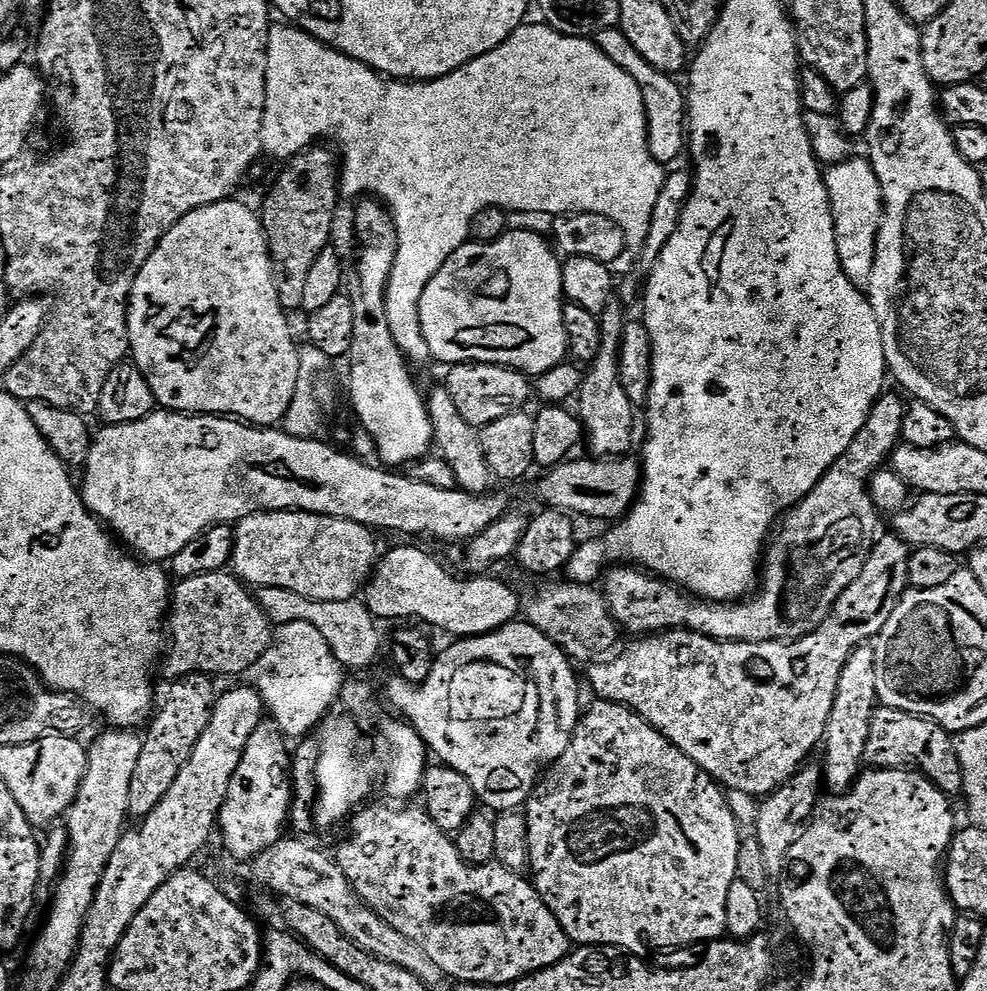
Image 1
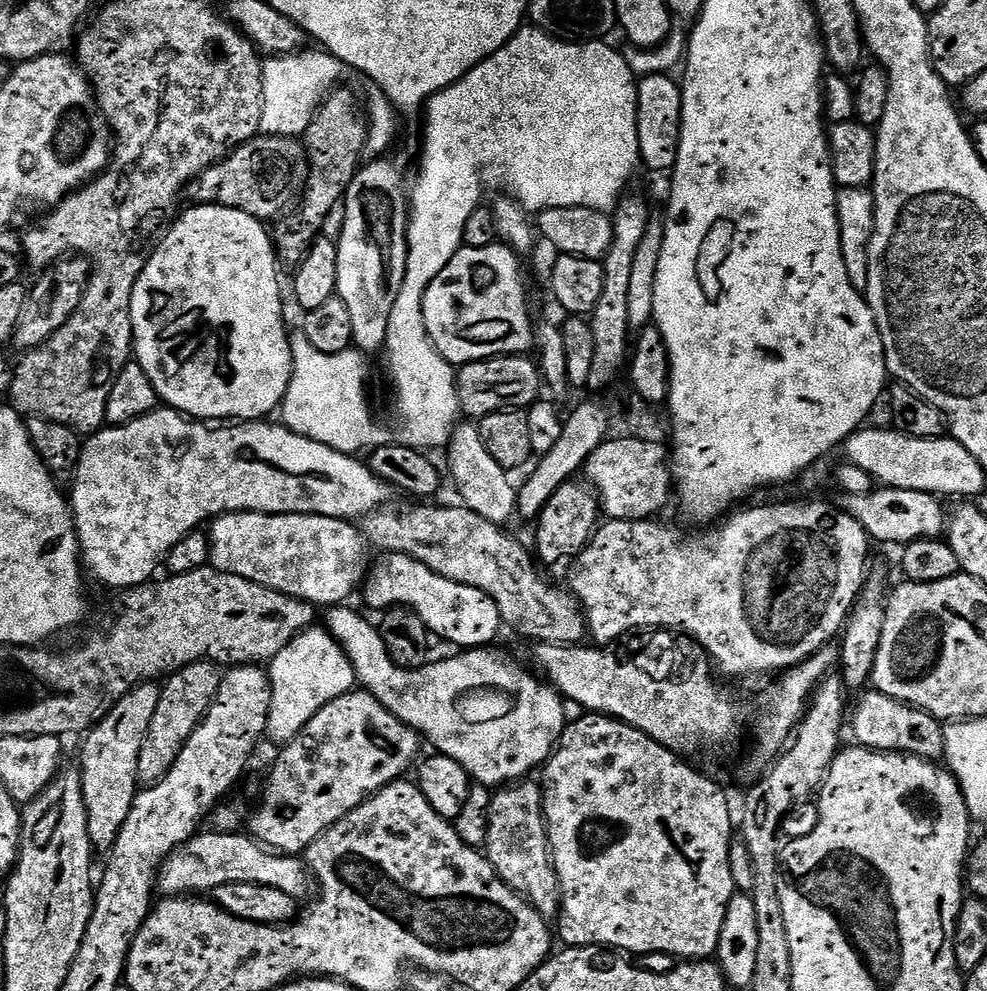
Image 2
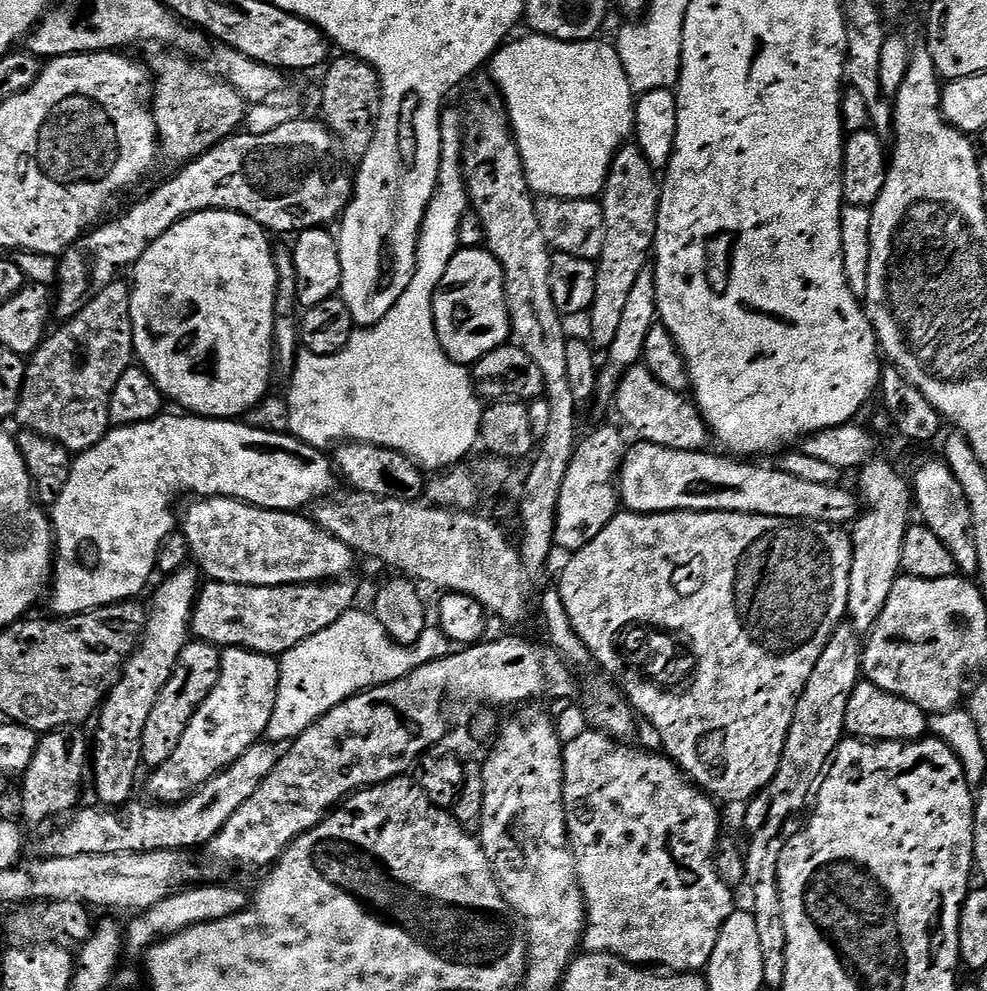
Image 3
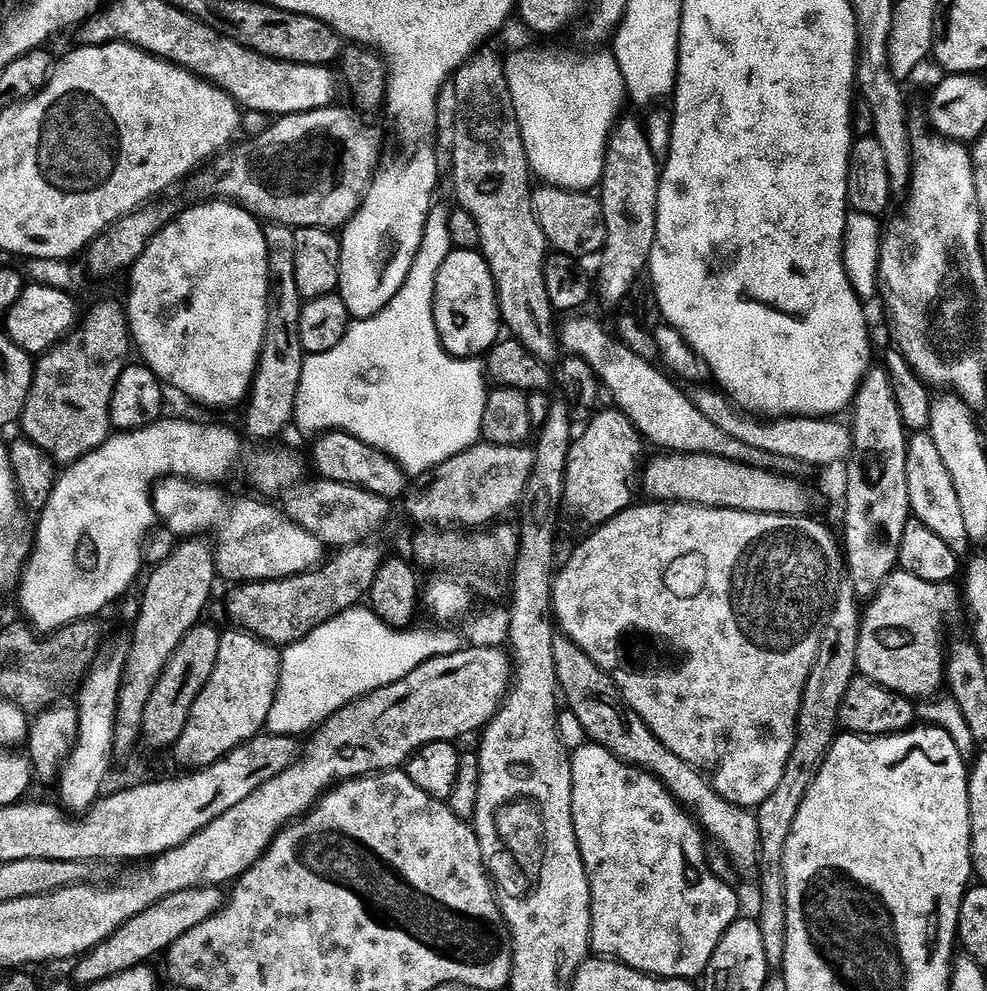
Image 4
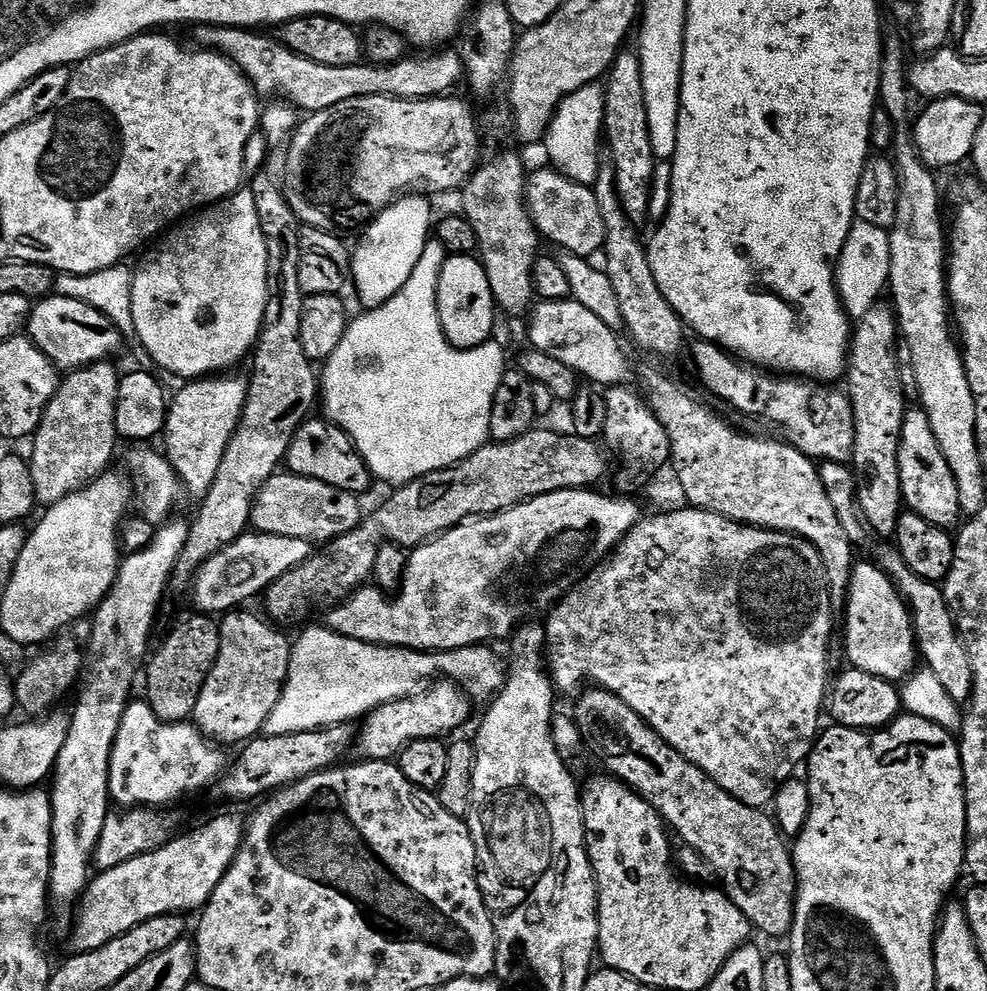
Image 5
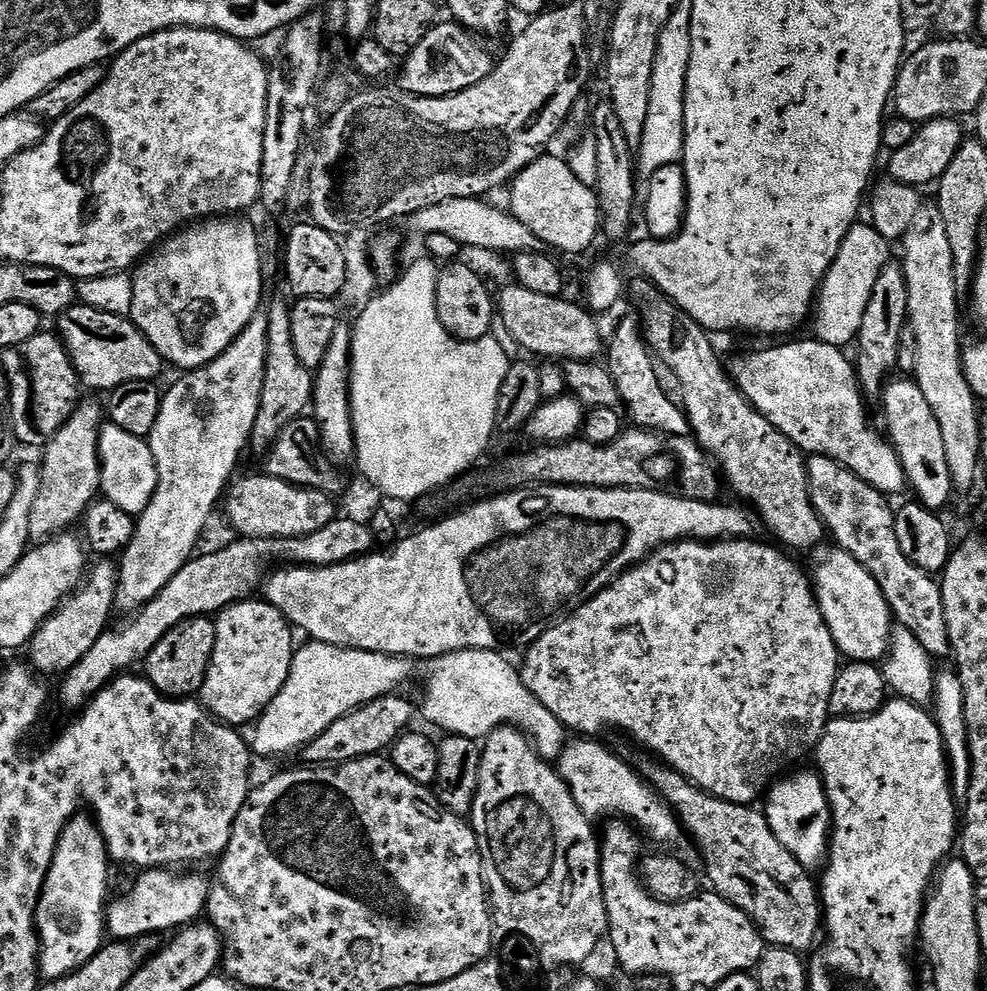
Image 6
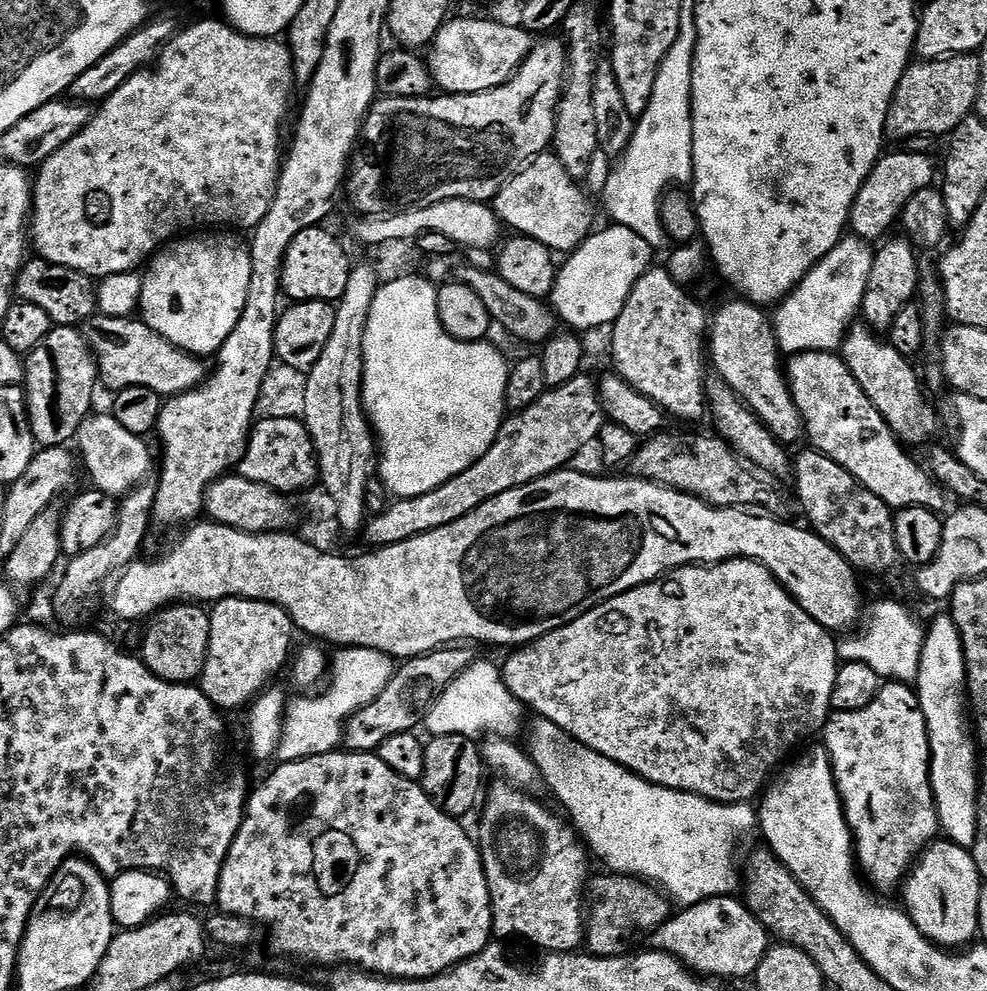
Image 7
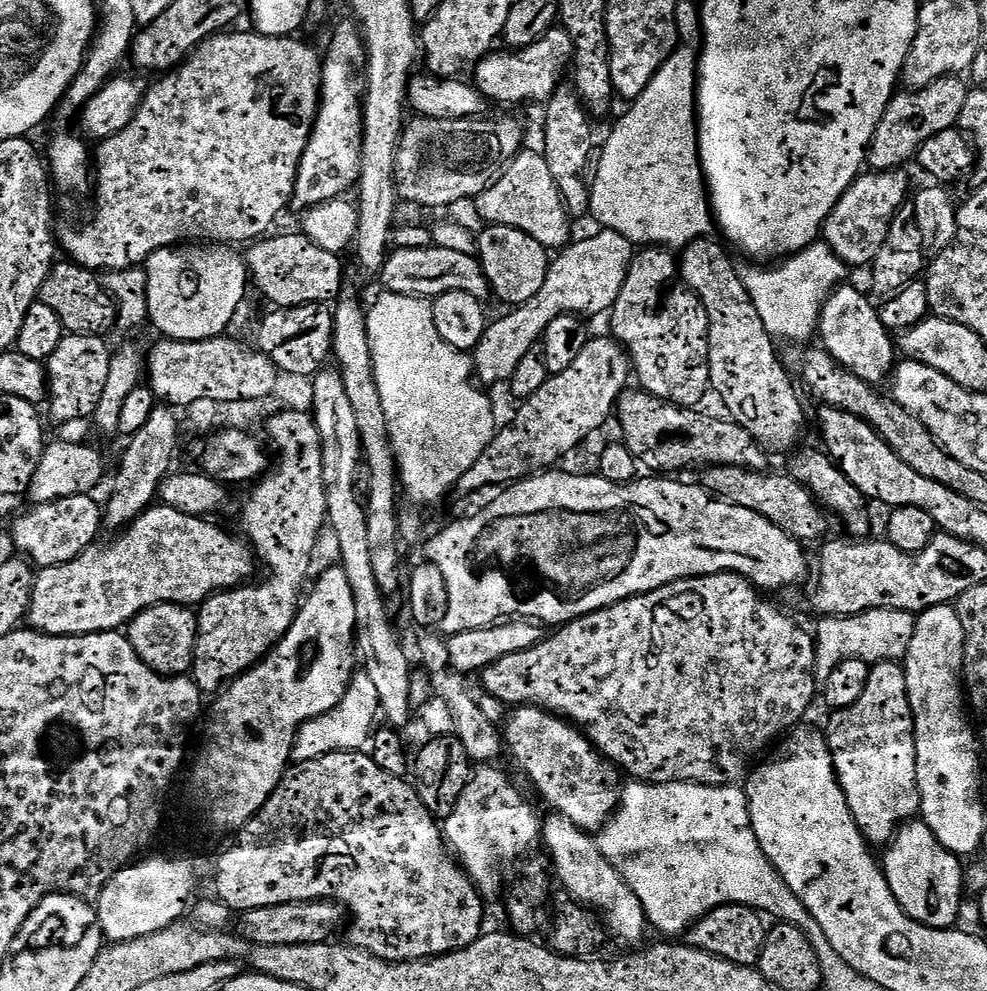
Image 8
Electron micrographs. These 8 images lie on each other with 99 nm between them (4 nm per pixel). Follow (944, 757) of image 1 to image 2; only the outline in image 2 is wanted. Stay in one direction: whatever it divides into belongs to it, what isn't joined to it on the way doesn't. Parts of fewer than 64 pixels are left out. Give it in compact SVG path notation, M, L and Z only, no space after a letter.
M875 690L863 693L860 701L855 701L850 712L850 732L857 745L873 748L875 752L905 752L933 762L944 758L944 724L926 714L921 708L911 708L909 704L898 702L886 694Z

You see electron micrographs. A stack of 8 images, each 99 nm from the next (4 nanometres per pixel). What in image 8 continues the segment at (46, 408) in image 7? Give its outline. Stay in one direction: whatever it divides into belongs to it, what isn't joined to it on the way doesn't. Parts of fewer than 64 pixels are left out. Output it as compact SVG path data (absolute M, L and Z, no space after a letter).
M75 334L65 335L62 342L58 342L58 350L50 354L46 361L48 369L48 399L46 408L52 411L57 425L70 422L74 418L88 420L93 415L102 398L102 390L106 390L106 378L110 378L110 362L112 361L113 349L108 348L107 339L104 336L78 336Z

